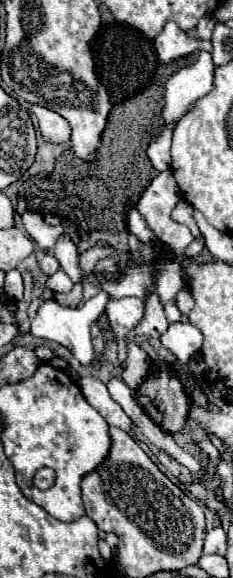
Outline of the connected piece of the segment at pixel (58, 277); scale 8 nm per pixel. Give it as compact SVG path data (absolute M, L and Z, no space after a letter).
M58 269L58 271L50 276L50 278L45 282L47 288L58 292L69 292L73 285L74 283L66 273L62 271L62 269Z

